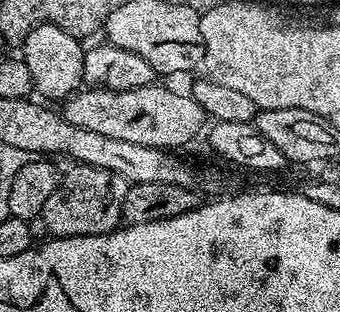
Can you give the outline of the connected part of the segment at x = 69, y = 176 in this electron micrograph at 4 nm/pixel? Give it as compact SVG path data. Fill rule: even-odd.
M70 165L70 170L60 175L55 192L43 204L39 222L50 231L55 238L70 238L71 236L99 236L110 234L112 230L122 225L123 200L127 196L130 182L119 172L107 172L103 168Z

